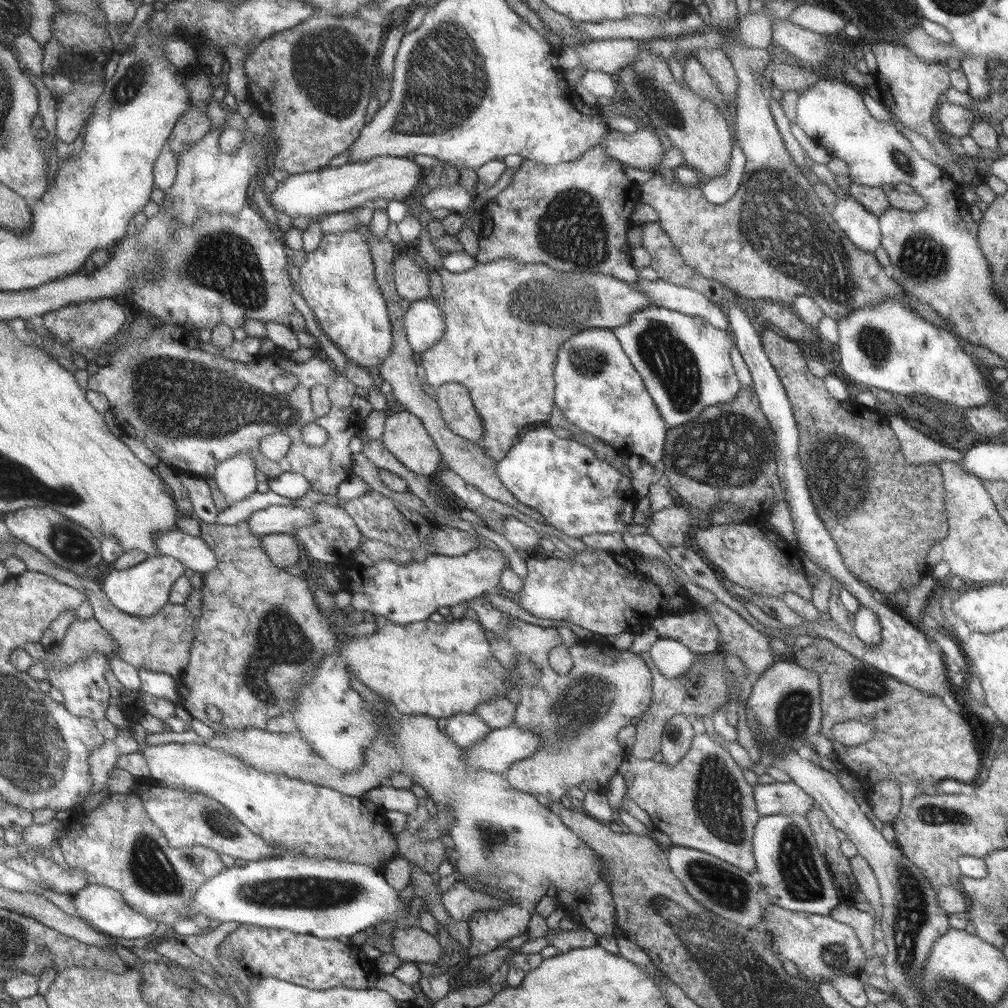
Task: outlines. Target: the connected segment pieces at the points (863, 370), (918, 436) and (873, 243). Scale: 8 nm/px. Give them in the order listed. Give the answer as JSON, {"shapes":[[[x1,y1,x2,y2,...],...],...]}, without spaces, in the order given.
{"shapes":[[[883,300,875,306,856,310,839,319,837,323,838,335,840,335,837,344,842,372,856,381,859,387,881,388,891,393,894,392,894,394,913,396,914,399,928,396,934,401,956,406,960,410,990,405,992,390,983,372,975,364,974,356,964,352,954,334,926,322,922,316,914,314,908,306,904,306,904,302]],[[888,415,888,420,894,429,895,436,902,442,902,450,908,463,919,465,934,463,938,465,942,461,962,462,962,458,965,456,962,450,938,444,933,438,912,428,902,418]],[[851,196,837,199,834,208,830,209,832,218,843,229,848,238,860,249,874,253,882,246,881,218,872,216,872,212]]]}

